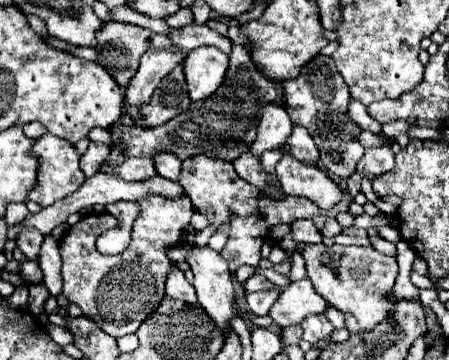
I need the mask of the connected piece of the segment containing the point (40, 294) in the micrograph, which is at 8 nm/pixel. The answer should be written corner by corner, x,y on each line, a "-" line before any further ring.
29,286
29,312
33,316
39,316
45,310
45,300
49,298
49,292
45,286

